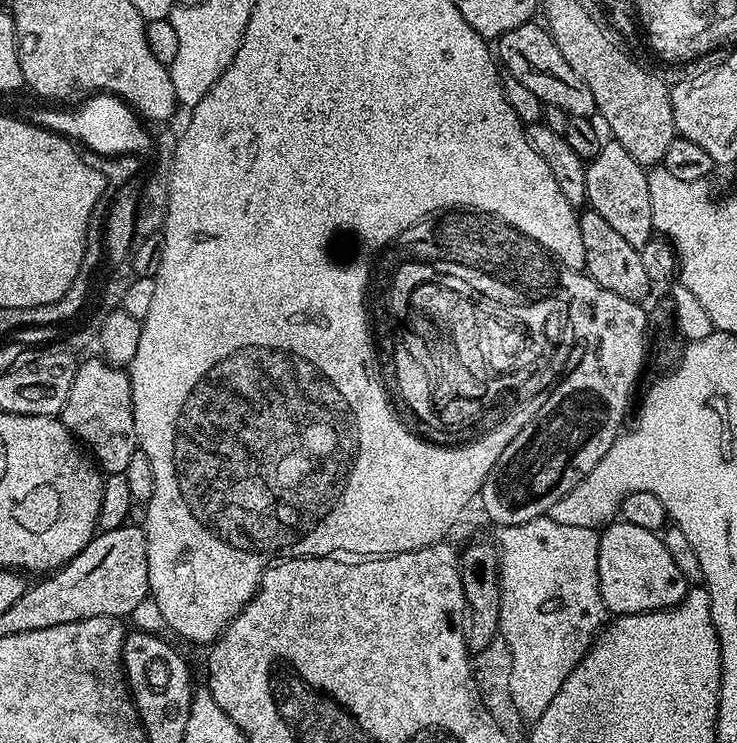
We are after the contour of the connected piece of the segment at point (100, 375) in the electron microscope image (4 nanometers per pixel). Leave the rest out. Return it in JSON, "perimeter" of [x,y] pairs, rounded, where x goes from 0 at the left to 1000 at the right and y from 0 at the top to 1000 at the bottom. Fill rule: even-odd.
{"perimeter":[[[140,482],[110,483],[104,489],[100,514],[95,514],[95,530],[90,530],[90,541],[84,546],[79,564],[92,575],[99,588],[118,604],[123,618],[142,637],[167,637],[176,622],[176,611],[182,611],[187,606],[185,575],[182,573],[182,546],[179,545],[178,505],[167,494],[148,490]]]}

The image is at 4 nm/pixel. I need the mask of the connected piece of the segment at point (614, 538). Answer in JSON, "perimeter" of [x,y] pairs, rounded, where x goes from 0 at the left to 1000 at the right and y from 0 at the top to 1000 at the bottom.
{"perimeter":[[[845,703],[826,704],[814,716],[811,783],[821,820],[836,829],[916,818],[936,790],[891,717]]]}

